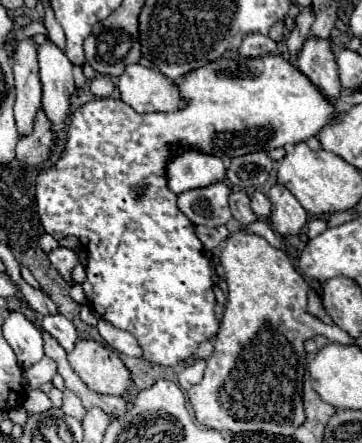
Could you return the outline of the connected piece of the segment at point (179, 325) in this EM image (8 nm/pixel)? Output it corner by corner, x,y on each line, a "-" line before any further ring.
262,55
262,57
254,57
254,59
246,59
246,57
240,57
240,59
218,59
214,63
208,63
208,65
200,67
200,69
190,71
180,81
178,89
180,89
182,99
186,101
186,107
180,109
180,111
174,111
174,113
144,113
144,115
140,115
140,113
132,111
132,107
128,107
122,99
110,99
110,97
86,103
80,109
76,109
72,119
70,119
70,125
68,125
68,141
66,141
66,149
64,149
62,157
58,159
58,163
54,167
48,167
46,171
42,171
38,175
38,185
36,185
38,215
40,215
40,221
44,225
44,231
50,233
54,239
64,239
68,235
76,235
82,241
82,245
86,247
86,251
88,251
86,281
82,283
82,289
86,293
88,305
98,313
98,317
102,317
104,321
108,321
116,329
132,333
138,339
138,343
140,343
140,347
144,351
144,357
150,363
156,363
156,365
162,365
162,367
172,367
172,365
192,357
196,353
198,345
202,341
212,339
220,329
220,323
216,321
216,315
214,315
216,297
214,297
214,291
212,291
212,269
210,269
210,263
202,253
202,243
196,237
194,223
178,209
176,195
172,191
168,191
168,187
166,187
164,171
166,171
168,159
172,157
170,145
172,143
186,143
186,145
198,147
204,153
210,153
210,155
216,155
216,157
222,157
222,159
230,159
230,157
248,155
252,151
260,151
260,149
266,149
266,147
270,151
270,149
276,149
276,147
308,141
322,127
330,125
332,119
340,113
336,103
330,103
326,99
326,95
302,71
298,71
298,67
294,67
282,55

